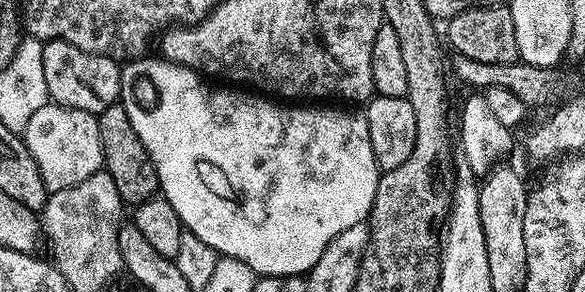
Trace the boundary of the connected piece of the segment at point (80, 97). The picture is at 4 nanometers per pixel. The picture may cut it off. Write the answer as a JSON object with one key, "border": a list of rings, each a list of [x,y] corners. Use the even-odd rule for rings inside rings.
{"border":[[[52,38],[43,42],[43,55],[41,65],[45,71],[45,88],[48,99],[54,105],[65,108],[77,108],[81,112],[89,112],[98,116],[105,108],[116,105],[119,102],[119,89],[121,88],[121,66],[116,59],[106,58],[93,52],[85,52],[73,44],[69,44],[60,38]]]}

